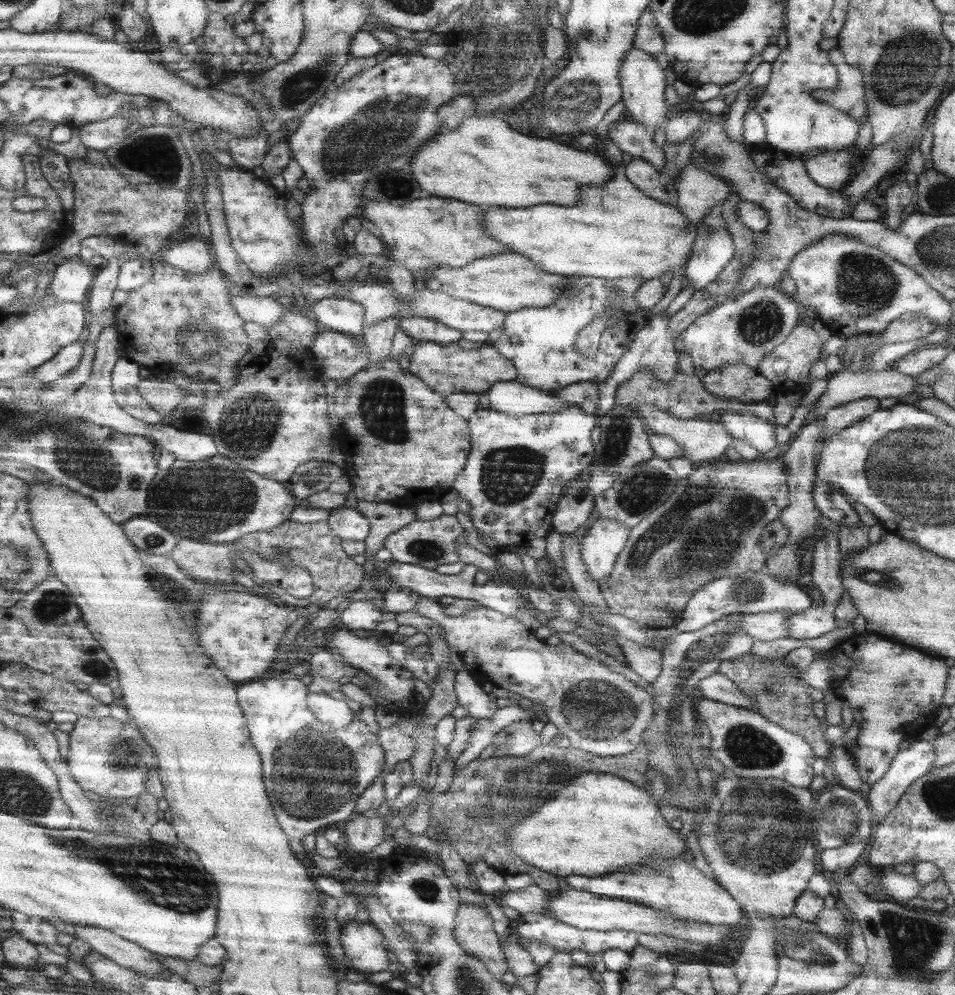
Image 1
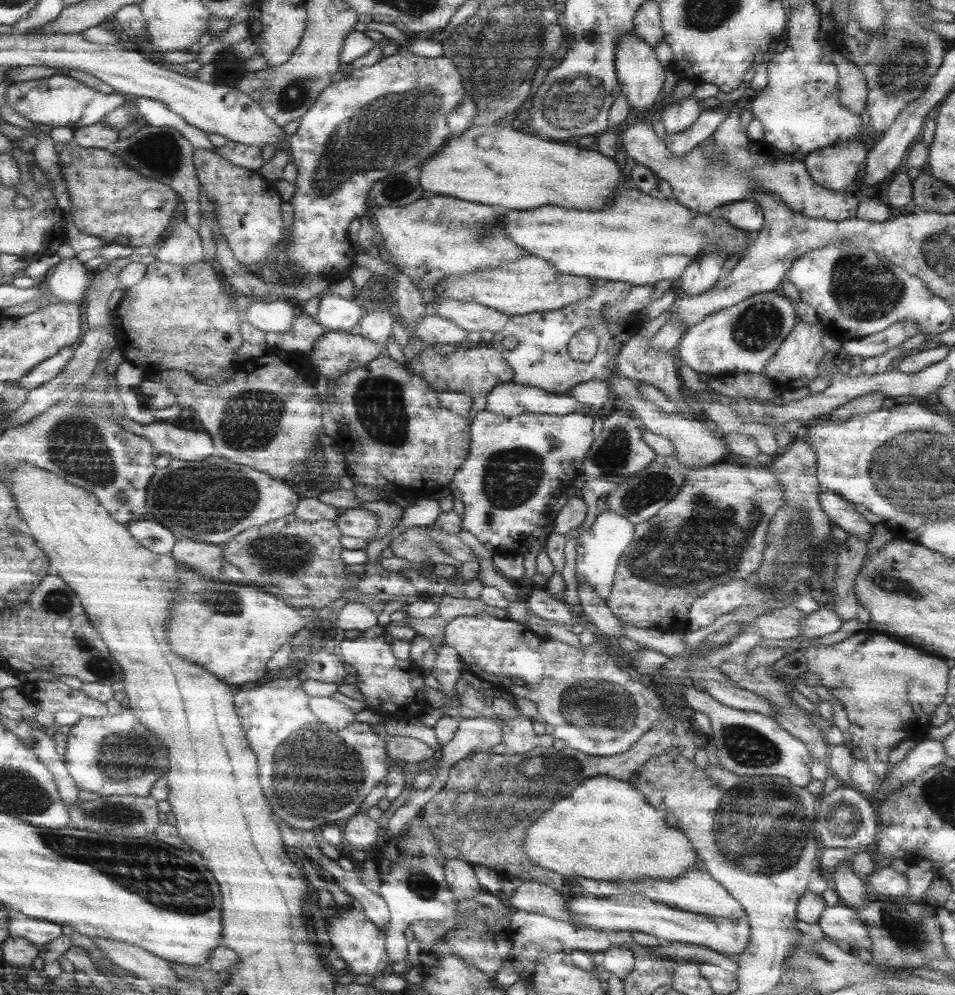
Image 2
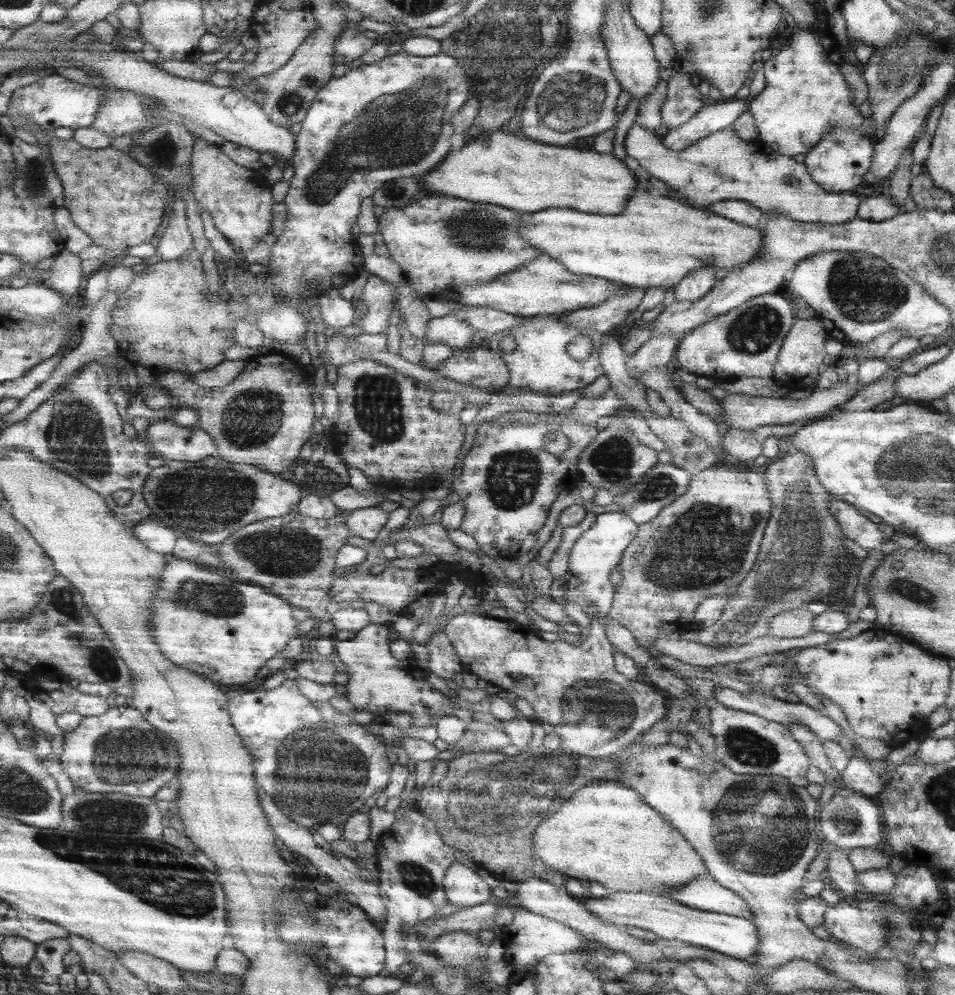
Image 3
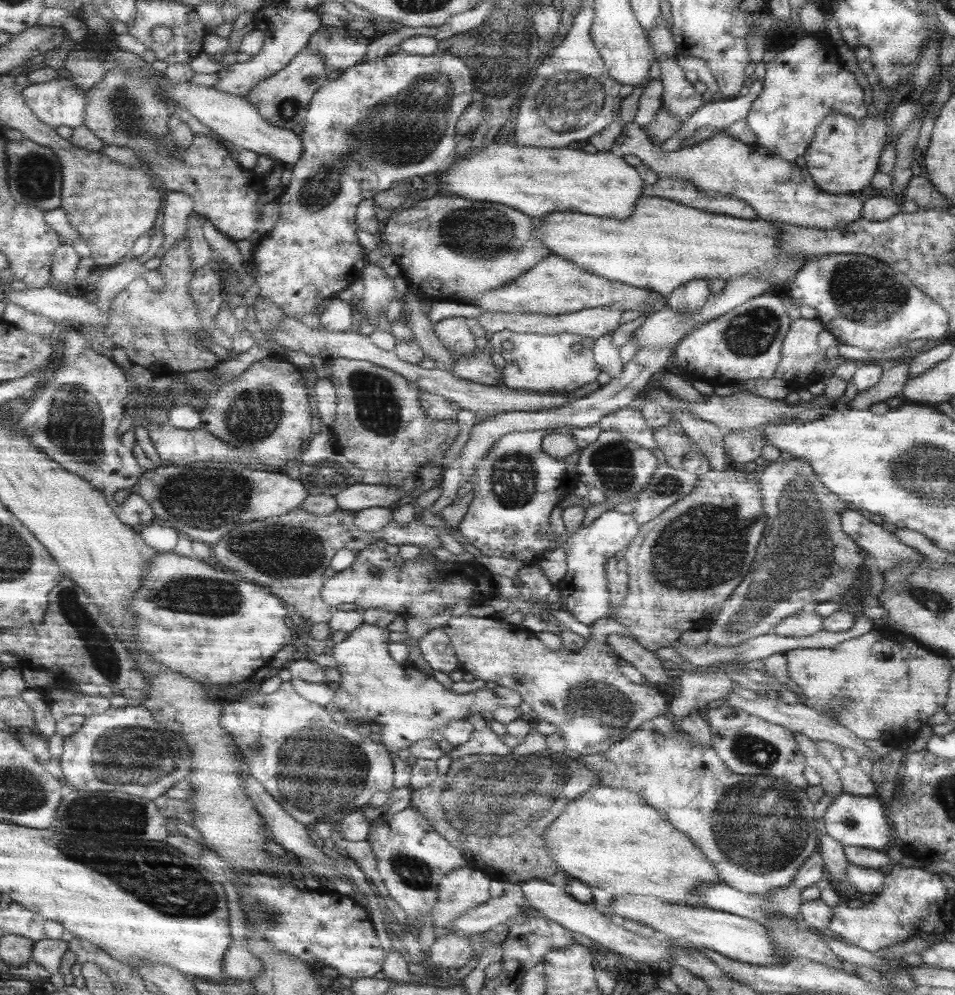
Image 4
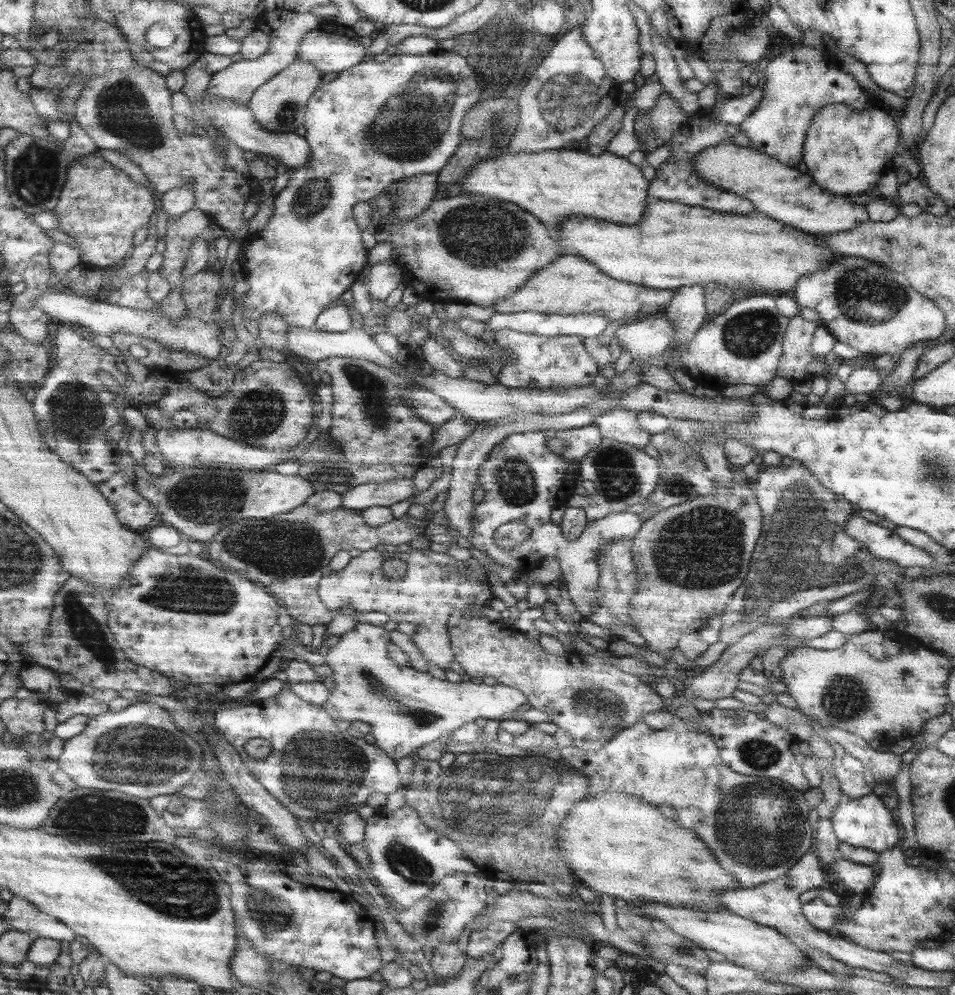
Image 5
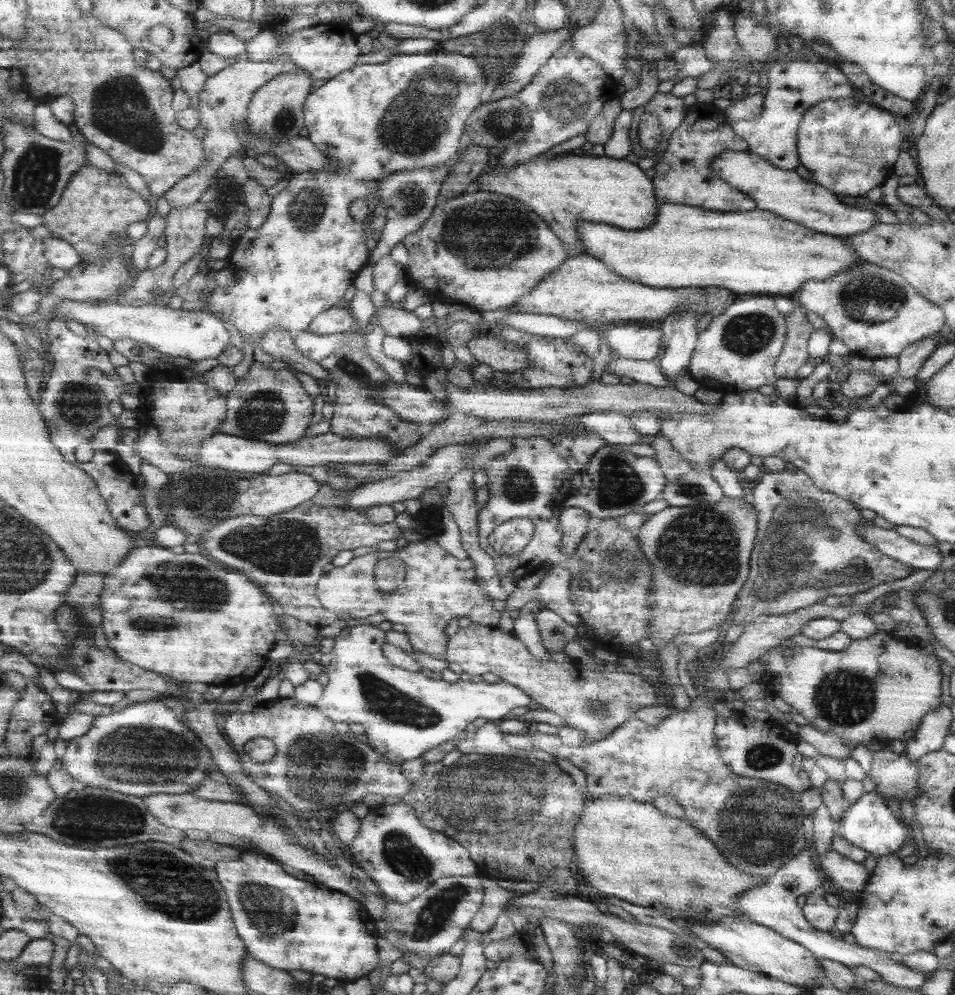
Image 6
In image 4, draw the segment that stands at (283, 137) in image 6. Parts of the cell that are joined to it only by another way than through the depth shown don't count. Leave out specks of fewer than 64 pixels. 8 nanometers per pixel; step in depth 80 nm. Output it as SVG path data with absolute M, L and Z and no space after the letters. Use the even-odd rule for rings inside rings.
M307 46L282 71L259 83L249 93L248 100L259 108L259 113L271 124L293 130L297 124L305 123L312 100L327 82L329 69L326 68L325 56Z

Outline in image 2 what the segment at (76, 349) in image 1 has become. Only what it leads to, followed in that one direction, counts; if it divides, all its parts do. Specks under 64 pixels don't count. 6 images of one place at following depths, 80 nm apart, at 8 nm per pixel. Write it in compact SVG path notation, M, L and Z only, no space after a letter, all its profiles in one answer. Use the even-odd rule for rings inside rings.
M66 346L58 352L57 355L52 356L50 359L44 360L41 364L38 364L30 375L19 380L19 385L22 386L23 390L33 390L39 388L39 386L57 378L65 365L71 360L75 350L75 346Z

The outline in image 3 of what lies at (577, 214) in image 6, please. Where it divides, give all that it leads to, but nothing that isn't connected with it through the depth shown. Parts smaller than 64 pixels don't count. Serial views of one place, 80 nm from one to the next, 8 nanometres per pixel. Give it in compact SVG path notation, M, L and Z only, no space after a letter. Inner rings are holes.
M506 128L502 131L493 131L491 134L487 134L482 138L475 137L475 140L466 142L465 148L455 152L455 154L449 155L445 164L441 164L435 172L431 172L425 182L431 190L435 192L441 192L441 194L447 194L447 196L455 196L455 198L463 198L463 200L471 200L471 202L491 202L491 204L499 204L499 206L505 206L505 208L511 208L511 210L517 210L517 212L523 212L523 214L533 214L533 212L539 212L539 210L547 210L547 208L575 208L577 212L587 212L587 214L619 214L621 210L626 207L627 201L630 196L638 189L634 177L634 172L631 172L626 168L624 162L616 159L611 153L601 154L595 151L581 151L572 147L555 147L551 145L545 145L537 143L535 141L529 141L519 133L507 134Z

